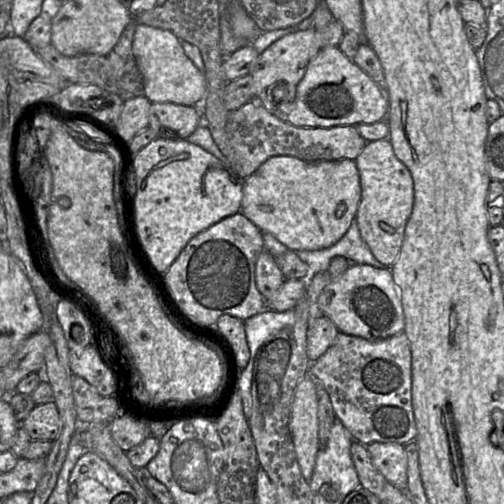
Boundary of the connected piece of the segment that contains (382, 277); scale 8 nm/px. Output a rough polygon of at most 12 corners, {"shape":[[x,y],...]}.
{"shape":[[350,265],[318,304],[339,332],[404,331],[390,267]]}

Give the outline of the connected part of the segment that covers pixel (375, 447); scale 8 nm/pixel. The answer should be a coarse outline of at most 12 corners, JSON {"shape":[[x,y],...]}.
{"shape":[[399,443],[366,445],[373,465],[407,489],[407,454]]}

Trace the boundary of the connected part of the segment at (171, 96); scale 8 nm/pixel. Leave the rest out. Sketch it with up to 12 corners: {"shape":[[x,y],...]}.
{"shape":[[137,23],[132,51],[151,103],[198,106],[202,73],[171,31]]}

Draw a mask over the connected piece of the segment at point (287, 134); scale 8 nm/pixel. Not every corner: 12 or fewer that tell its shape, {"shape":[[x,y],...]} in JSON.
{"shape":[[256,100],[226,133],[242,180],[273,156],[355,160],[356,125],[297,127]]}

